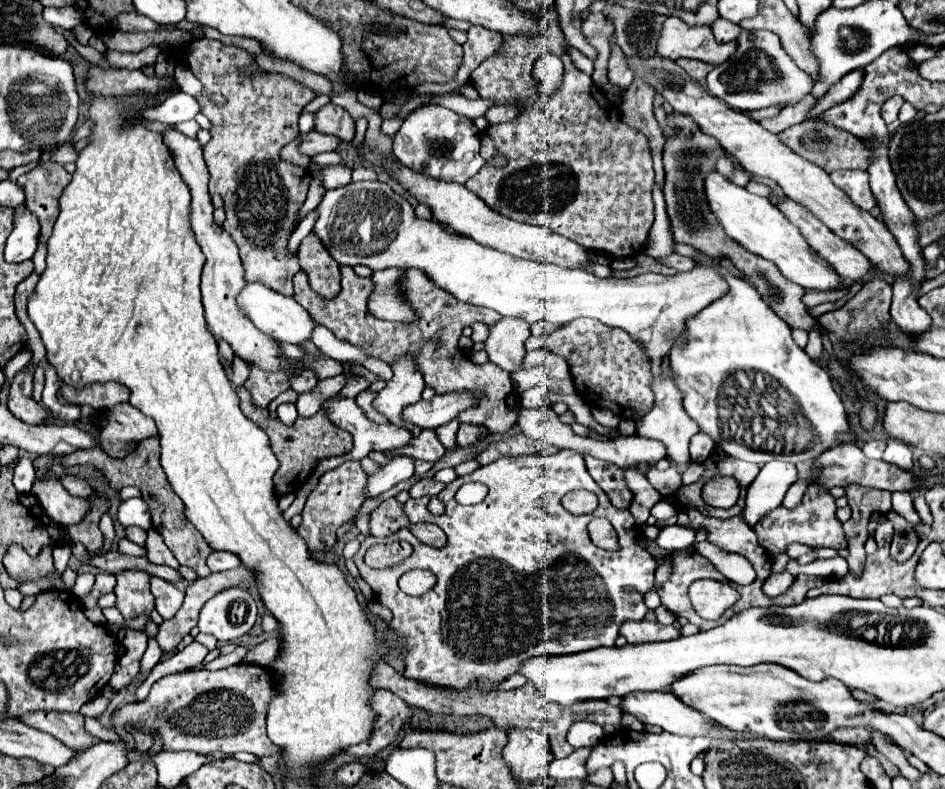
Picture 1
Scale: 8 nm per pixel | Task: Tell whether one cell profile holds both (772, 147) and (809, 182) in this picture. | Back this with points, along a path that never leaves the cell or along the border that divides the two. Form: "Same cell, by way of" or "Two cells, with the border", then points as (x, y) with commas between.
Same cell, by way of (804, 176)

